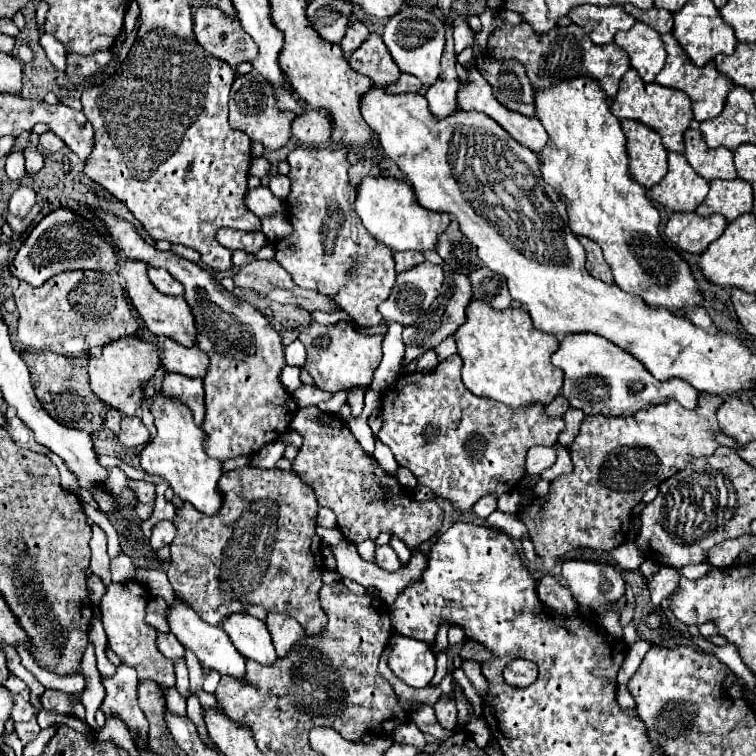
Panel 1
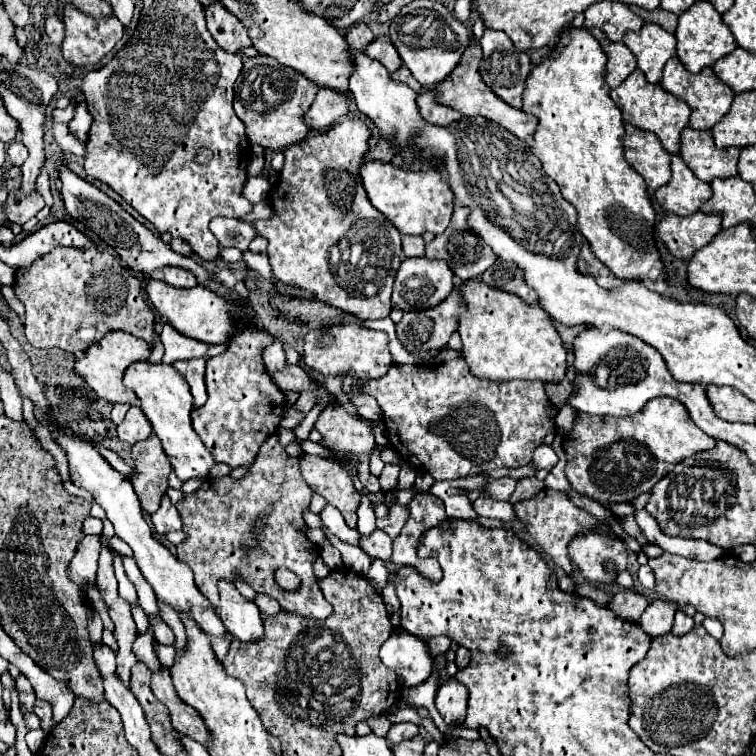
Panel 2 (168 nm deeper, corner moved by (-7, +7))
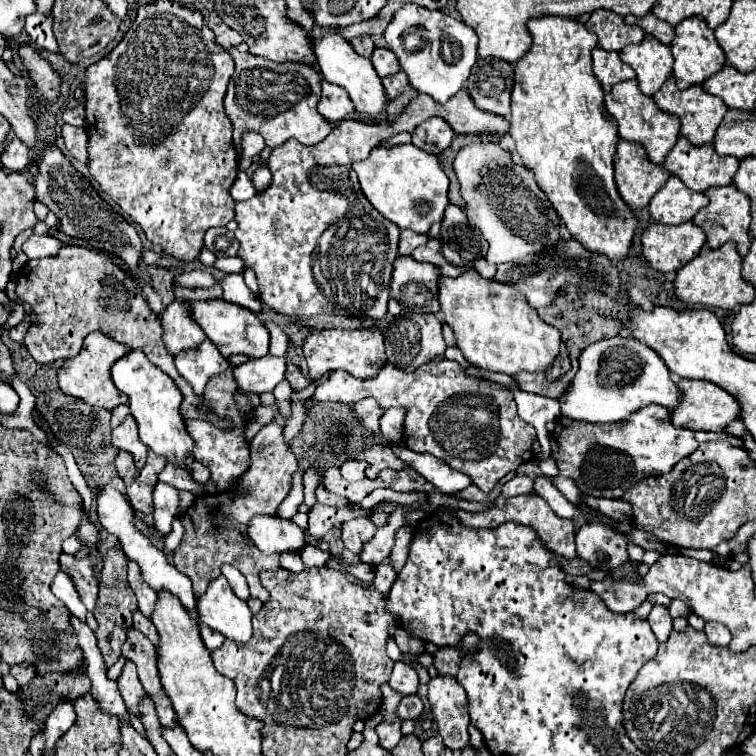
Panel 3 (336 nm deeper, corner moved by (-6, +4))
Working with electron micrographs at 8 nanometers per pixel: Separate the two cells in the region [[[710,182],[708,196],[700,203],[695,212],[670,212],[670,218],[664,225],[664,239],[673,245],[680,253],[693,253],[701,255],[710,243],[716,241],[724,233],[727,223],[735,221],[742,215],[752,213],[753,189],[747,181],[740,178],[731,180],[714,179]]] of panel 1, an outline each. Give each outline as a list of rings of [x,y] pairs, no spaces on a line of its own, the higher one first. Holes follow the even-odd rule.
[[[740,178],[731,180],[714,179],[710,182],[708,196],[695,212],[701,217],[720,214],[726,222],[735,221],[742,215],[752,213],[753,189]]]
[[[670,212],[669,217],[663,237],[680,253],[701,255],[727,227],[725,217],[720,214],[701,217],[696,212]]]

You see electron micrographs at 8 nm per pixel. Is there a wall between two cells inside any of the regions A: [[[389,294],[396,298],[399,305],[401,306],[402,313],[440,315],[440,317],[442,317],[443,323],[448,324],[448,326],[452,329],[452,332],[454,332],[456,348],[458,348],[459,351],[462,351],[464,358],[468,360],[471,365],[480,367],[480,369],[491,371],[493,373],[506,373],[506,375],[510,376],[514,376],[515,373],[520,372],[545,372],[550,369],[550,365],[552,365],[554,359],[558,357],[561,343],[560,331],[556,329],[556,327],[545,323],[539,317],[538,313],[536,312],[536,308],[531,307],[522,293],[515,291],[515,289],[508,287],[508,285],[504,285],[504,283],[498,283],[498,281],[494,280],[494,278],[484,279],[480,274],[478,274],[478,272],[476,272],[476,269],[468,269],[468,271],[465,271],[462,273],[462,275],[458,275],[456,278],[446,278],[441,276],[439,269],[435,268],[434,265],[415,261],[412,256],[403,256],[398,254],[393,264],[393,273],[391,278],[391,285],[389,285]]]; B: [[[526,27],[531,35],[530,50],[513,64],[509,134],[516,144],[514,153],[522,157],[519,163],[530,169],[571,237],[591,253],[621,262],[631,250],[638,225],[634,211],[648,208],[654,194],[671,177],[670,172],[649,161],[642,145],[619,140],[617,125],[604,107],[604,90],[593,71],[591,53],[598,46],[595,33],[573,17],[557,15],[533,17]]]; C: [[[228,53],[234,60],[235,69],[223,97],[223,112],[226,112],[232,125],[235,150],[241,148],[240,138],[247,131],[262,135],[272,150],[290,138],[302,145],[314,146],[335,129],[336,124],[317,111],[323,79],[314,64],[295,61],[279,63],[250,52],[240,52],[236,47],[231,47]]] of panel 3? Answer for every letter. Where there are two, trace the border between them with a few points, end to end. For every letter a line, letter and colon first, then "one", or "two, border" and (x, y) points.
A: two, border (440, 275), (436, 283), (440, 314)
B: two, border (619, 140), (612, 157), (613, 181), (617, 193), (633, 211)
C: one

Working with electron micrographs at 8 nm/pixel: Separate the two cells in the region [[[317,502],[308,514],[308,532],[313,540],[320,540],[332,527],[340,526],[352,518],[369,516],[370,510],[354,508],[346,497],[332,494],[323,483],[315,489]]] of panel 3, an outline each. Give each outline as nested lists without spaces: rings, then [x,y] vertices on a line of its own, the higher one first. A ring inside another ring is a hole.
[[[323,483],[315,489],[317,503],[322,506],[330,506],[330,508],[345,508],[350,505],[350,501],[346,497],[332,494],[324,487]]]
[[[317,503],[312,506],[308,514],[308,532],[313,540],[320,540],[332,527],[340,526],[352,518],[369,516],[370,510],[354,508],[351,505],[345,508],[330,508]]]

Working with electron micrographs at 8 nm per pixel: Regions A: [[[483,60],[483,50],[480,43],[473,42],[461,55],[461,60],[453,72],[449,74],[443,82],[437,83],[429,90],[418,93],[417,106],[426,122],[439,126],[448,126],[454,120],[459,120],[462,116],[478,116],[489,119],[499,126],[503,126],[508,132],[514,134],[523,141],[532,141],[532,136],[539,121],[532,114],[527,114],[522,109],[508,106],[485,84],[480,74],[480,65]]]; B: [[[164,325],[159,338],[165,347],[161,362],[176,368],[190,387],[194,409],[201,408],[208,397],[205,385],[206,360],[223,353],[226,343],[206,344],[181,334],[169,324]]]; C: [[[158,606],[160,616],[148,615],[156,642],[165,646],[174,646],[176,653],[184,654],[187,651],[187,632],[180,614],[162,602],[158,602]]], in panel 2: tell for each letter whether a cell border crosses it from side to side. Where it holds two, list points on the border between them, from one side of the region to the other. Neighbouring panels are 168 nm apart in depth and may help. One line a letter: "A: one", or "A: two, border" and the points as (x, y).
A: two, border (434, 86), (438, 92), (437, 98), (456, 109), (462, 115)
B: two, border (205, 361), (202, 357), (197, 357), (190, 360), (177, 360), (172, 365)
C: two, border (159, 617), (172, 631), (174, 645)

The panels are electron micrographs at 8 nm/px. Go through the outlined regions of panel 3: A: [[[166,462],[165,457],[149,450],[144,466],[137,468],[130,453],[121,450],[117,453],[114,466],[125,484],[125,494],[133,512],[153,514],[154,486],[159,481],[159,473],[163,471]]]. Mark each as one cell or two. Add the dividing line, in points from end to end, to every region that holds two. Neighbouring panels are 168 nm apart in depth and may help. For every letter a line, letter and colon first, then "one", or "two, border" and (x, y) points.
A: one

